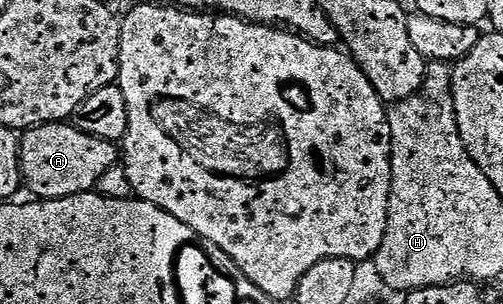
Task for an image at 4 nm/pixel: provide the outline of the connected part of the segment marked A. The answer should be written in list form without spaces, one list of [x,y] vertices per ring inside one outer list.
[[[43,123],[21,134],[22,179],[25,188],[31,189],[38,199],[71,197],[77,193],[89,193],[108,171],[119,164],[120,149],[113,141],[96,139],[70,123]]]

